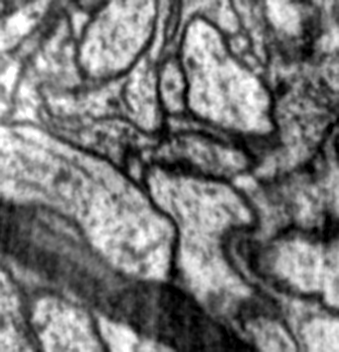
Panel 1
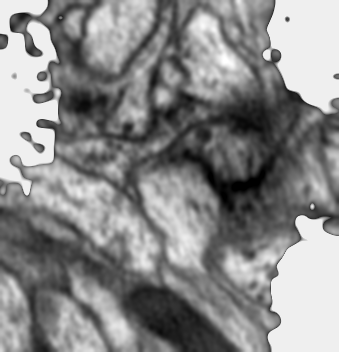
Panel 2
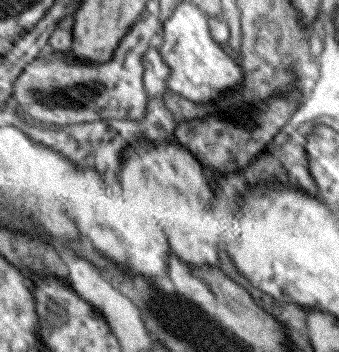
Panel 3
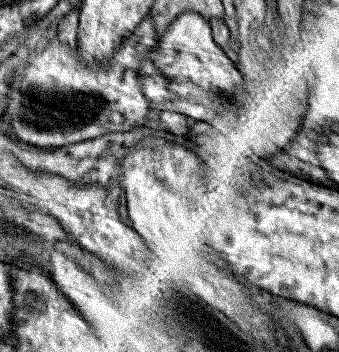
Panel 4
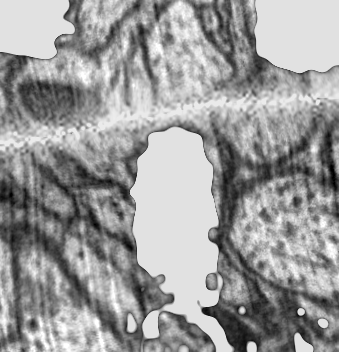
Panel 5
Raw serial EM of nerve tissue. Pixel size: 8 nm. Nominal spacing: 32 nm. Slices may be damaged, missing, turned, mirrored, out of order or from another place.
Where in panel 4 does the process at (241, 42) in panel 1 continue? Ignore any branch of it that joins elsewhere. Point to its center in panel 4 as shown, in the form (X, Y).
(222, 36)

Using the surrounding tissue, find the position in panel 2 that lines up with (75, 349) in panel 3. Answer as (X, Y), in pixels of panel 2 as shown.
(64, 346)

